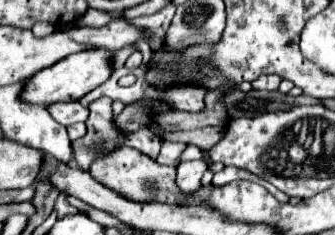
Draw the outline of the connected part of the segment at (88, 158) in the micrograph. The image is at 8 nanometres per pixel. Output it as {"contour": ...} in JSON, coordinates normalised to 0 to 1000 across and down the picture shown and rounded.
{"contour":[[[296,417],[266,443],[266,511],[260,570],[218,613],[218,664],[230,681],[230,706],[242,723],[266,723],[284,681],[296,681],[307,655],[331,655],[331,638],[373,613],[379,562],[355,562],[343,545],[343,494],[331,468],[331,417]]]}

